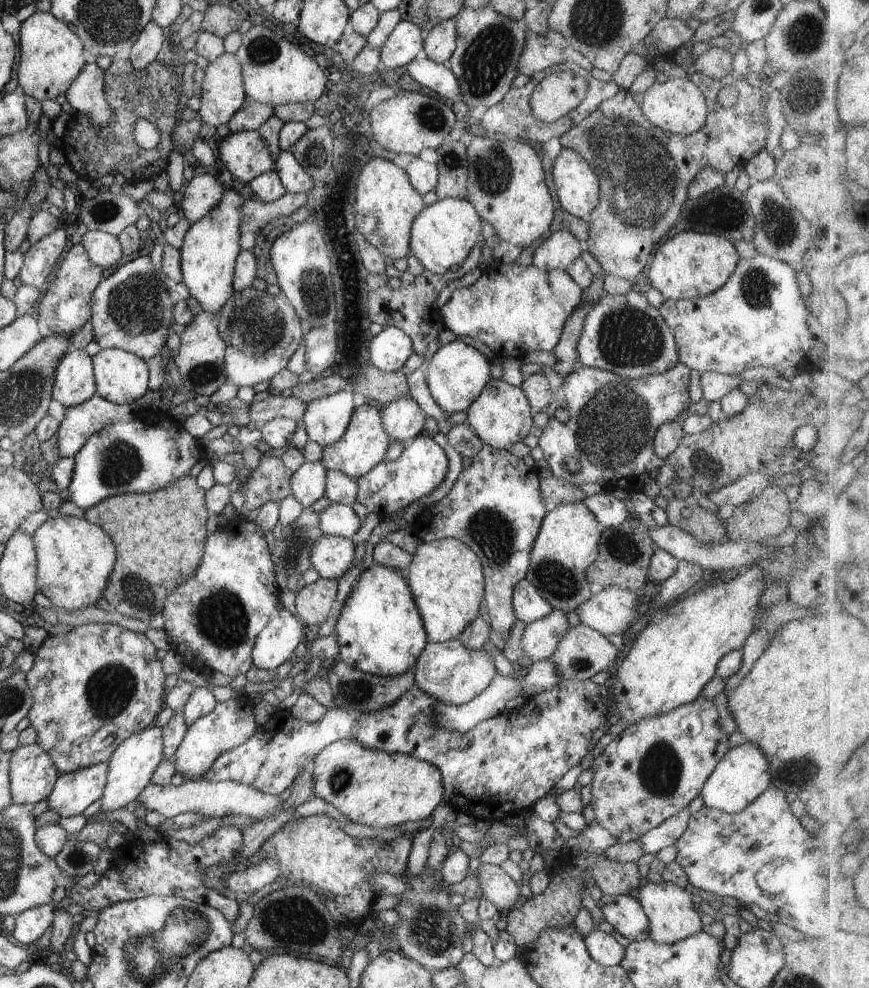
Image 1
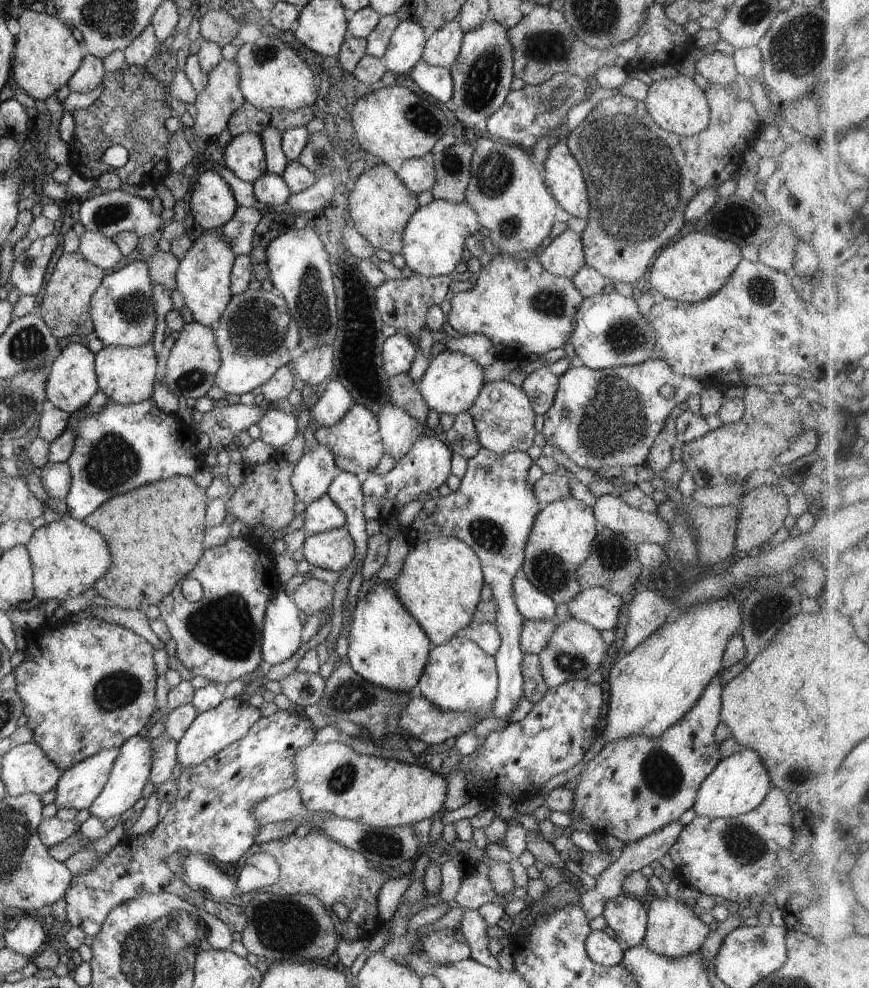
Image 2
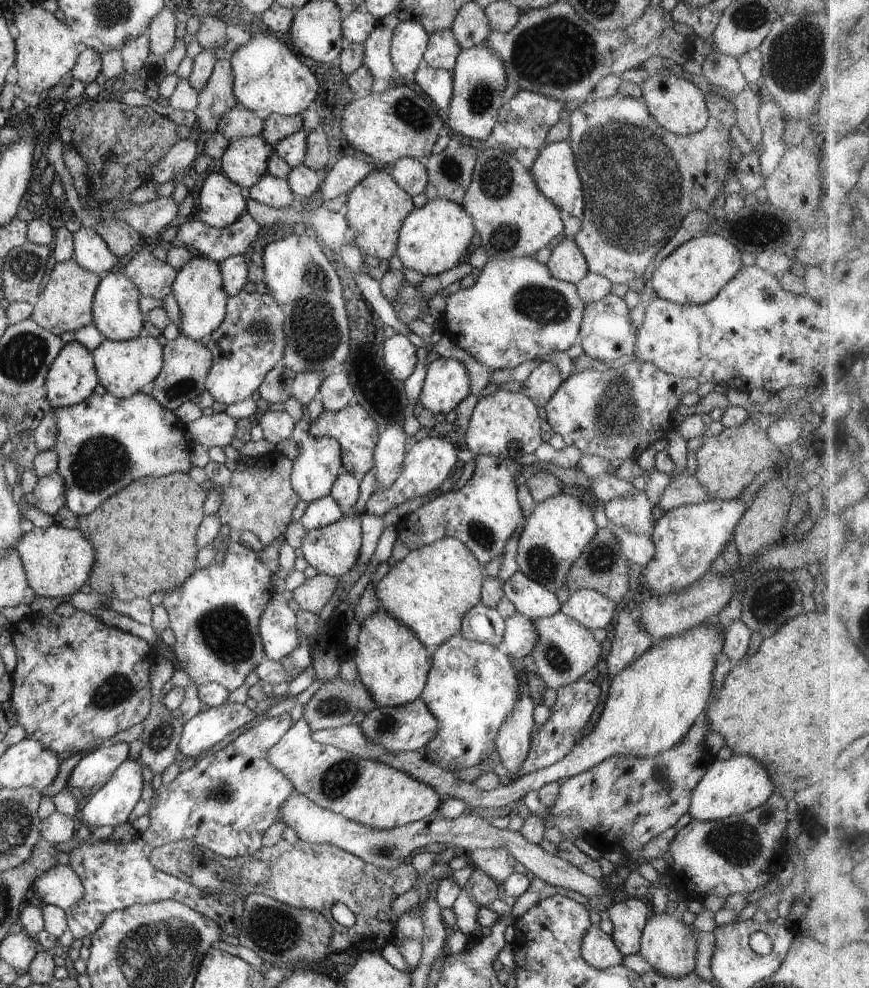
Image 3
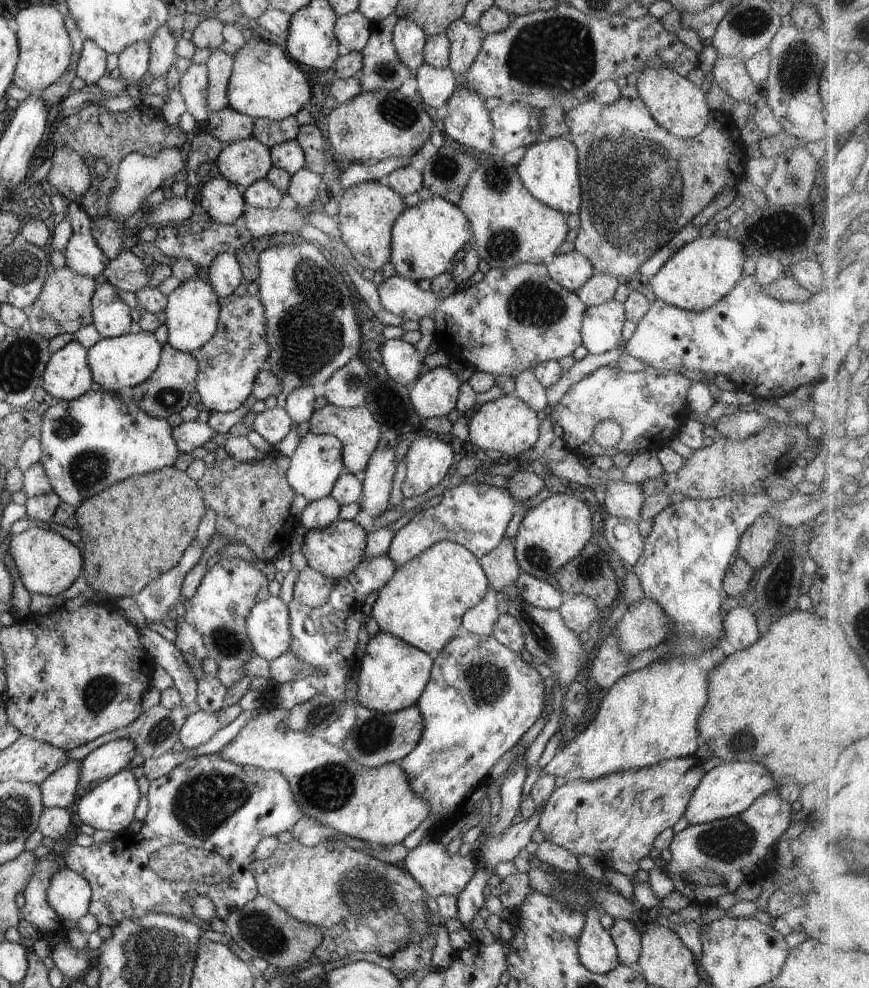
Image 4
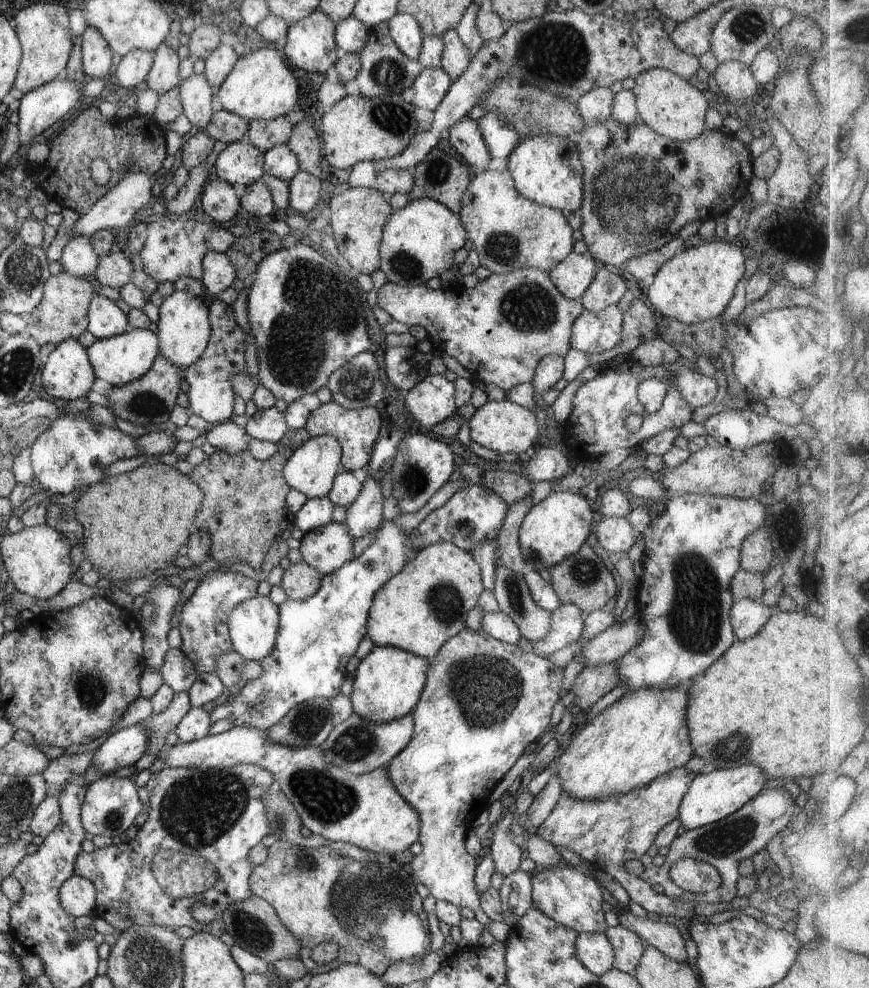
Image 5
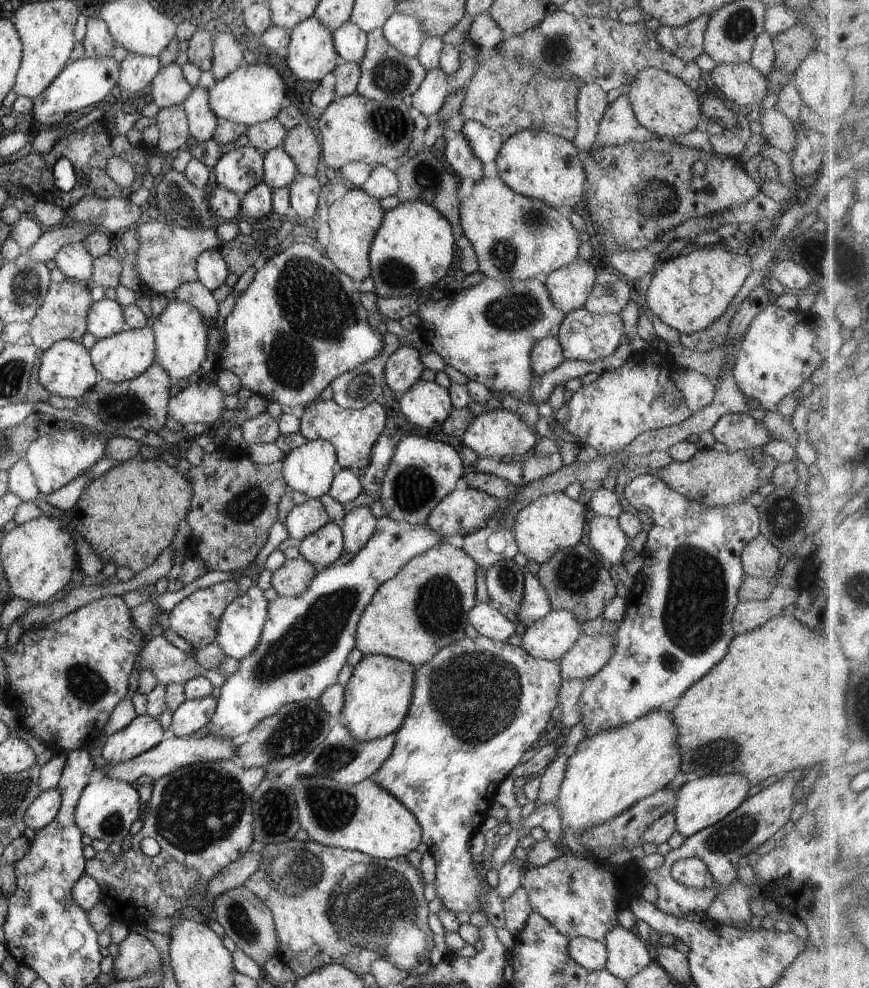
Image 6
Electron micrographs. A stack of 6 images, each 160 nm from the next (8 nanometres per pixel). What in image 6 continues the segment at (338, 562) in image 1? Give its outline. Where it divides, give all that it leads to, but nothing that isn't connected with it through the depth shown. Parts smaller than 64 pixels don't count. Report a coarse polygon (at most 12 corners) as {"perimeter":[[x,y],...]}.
{"perimeter":[[328,522],[297,547],[311,566],[334,565],[344,554],[338,523]]}

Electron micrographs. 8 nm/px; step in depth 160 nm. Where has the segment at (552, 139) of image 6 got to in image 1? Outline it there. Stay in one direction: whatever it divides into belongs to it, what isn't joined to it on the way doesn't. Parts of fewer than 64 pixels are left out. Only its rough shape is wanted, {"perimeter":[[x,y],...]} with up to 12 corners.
{"perimeter":[[574,149],[553,159],[561,208],[586,219],[600,200],[594,169]]}

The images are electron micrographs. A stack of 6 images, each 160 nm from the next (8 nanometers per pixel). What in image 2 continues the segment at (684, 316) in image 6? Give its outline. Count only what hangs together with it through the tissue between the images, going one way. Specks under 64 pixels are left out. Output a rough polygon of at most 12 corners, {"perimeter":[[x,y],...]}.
{"perimeter":[[681,233],[651,263],[659,298],[697,303],[728,282],[740,246]]}

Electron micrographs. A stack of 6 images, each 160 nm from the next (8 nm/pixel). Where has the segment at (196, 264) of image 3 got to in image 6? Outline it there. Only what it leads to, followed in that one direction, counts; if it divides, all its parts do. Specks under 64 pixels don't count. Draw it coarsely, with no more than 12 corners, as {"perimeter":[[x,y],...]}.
{"perimeter":[[169,302],[152,324],[155,363],[172,382],[203,366],[209,324]]}

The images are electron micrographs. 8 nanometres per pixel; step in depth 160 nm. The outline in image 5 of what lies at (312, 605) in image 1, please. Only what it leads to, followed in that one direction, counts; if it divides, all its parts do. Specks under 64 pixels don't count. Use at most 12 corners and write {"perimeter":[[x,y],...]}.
{"perimeter":[[299,562],[284,570],[280,587],[288,599],[316,595],[323,575]]}

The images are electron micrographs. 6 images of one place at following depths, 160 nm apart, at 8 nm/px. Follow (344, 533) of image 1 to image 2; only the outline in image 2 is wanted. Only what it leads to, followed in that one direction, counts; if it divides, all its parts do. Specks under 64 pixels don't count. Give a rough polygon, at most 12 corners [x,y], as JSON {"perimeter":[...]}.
{"perimeter":[[326,494],[305,508],[302,529],[310,535],[347,524]]}

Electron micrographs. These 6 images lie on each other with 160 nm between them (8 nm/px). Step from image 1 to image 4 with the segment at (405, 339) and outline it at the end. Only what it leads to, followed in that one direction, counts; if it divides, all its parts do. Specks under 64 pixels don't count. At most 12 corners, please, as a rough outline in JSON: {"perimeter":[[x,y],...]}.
{"perimeter":[[403,339],[380,348],[383,370],[398,384],[422,375],[424,358]]}

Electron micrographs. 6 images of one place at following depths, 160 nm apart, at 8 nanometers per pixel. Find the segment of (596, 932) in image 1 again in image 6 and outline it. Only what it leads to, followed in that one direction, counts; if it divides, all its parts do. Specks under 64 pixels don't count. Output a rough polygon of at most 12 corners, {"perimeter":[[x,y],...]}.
{"perimeter":[[570,938],[568,954],[590,971],[605,969],[604,942]]}

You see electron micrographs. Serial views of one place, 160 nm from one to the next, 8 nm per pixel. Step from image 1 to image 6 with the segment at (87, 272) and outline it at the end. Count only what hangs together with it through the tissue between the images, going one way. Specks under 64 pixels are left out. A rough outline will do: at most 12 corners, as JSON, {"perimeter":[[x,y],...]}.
{"perimeter":[[51,282],[29,323],[36,349],[87,333],[89,283]]}

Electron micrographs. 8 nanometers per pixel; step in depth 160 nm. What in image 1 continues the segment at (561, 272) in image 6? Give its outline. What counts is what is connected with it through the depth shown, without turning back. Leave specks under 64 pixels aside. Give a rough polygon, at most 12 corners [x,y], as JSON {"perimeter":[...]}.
{"perimeter":[[566,227],[534,250],[543,271],[568,268],[584,248]]}

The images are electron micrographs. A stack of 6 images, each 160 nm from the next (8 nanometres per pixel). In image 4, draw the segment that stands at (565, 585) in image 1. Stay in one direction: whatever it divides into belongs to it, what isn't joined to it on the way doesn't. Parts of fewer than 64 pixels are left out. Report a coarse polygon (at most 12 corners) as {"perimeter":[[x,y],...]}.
{"perimeter":[[552,494],[514,542],[522,572],[546,580],[584,550],[592,513]]}

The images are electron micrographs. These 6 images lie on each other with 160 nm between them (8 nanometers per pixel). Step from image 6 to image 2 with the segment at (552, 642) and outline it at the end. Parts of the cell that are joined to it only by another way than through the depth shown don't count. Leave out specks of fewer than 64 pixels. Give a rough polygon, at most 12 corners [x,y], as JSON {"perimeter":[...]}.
{"perimeter":[[604,587],[567,602],[574,619],[615,630],[622,597]]}

